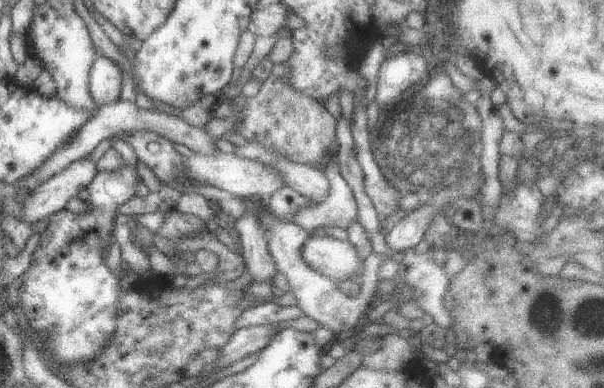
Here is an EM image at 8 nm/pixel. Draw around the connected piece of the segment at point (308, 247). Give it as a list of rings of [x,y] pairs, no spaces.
[[[308,237],[300,249],[301,257],[317,273],[334,277],[340,281],[352,280],[360,284],[363,260],[357,257],[357,250],[350,241],[337,238]]]

